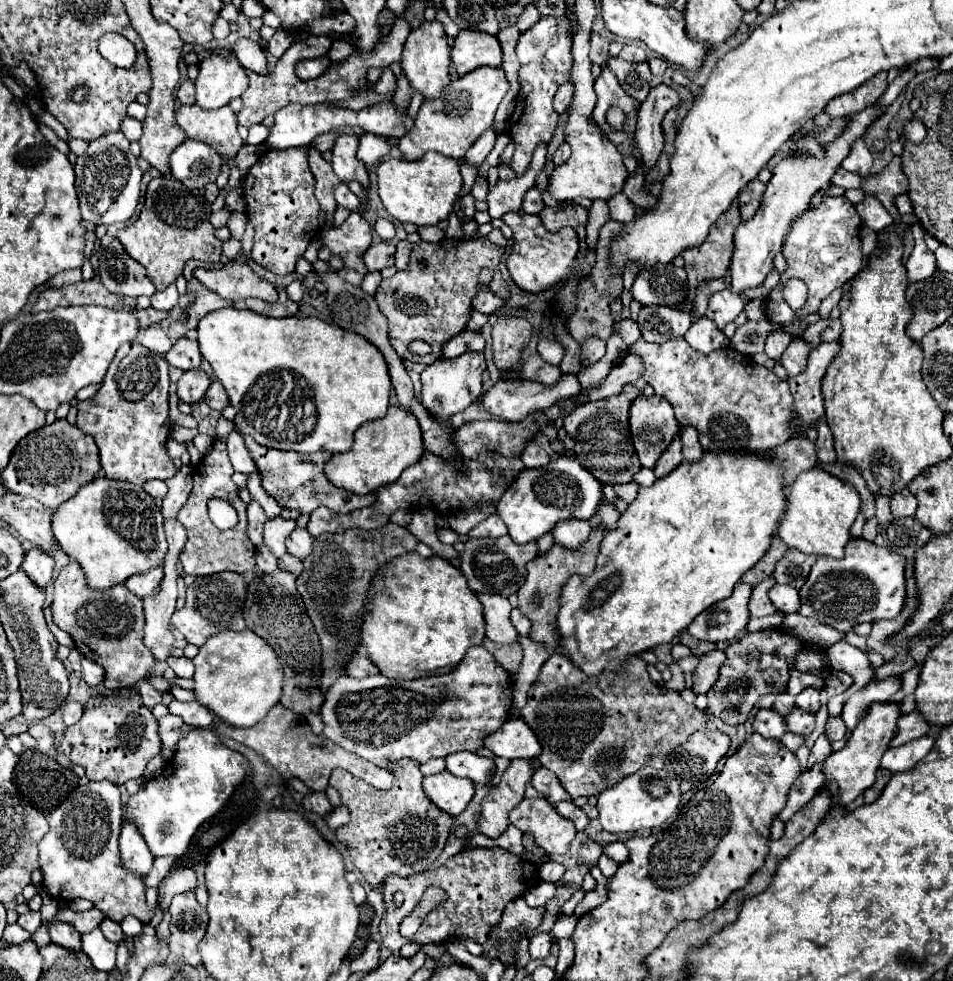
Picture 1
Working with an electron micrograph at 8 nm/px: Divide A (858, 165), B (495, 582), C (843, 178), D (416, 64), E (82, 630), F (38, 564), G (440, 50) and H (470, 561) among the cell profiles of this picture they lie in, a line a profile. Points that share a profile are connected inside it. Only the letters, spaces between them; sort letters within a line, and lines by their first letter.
A
B H
C
D G
E
F

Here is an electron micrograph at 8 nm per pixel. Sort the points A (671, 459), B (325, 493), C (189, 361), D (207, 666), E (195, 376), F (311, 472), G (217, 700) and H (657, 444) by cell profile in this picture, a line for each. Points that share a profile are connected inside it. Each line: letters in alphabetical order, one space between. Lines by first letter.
A
B F
C
D G
E
H

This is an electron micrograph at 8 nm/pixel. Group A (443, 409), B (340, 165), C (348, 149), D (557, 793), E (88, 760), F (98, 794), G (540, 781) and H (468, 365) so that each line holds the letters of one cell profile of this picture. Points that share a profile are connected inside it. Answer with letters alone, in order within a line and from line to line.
A H
B C
D G
E
F

